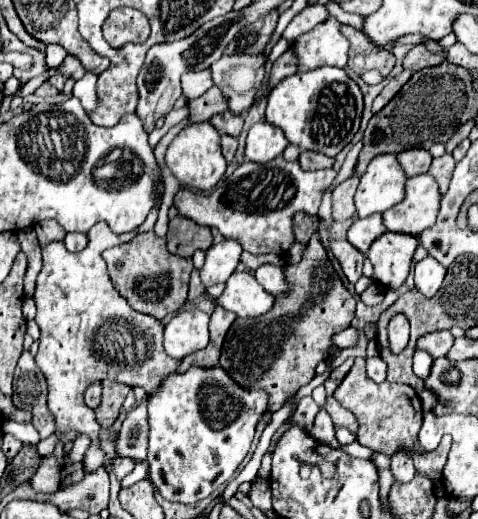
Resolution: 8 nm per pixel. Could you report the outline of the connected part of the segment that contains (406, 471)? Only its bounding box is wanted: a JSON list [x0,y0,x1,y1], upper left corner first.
[392,450,416,482]

